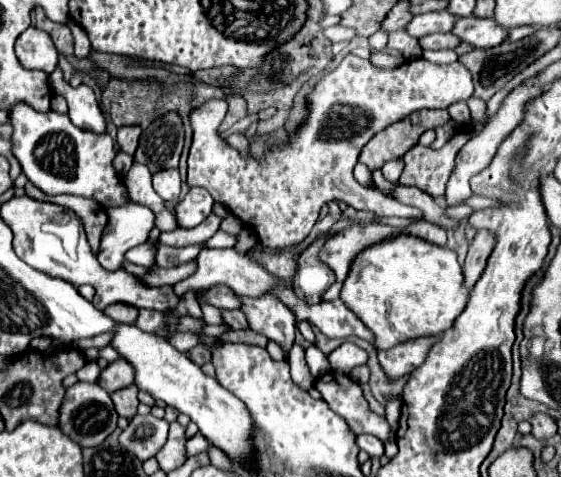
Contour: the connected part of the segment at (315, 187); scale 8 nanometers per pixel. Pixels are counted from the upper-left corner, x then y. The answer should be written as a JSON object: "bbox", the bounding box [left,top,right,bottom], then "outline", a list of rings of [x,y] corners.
{"bbox":[187,55,473,249],"outline":[[[347,55],[341,65],[329,73],[325,73],[313,87],[313,91],[307,95],[307,117],[299,125],[297,131],[293,131],[287,141],[271,145],[259,159],[251,153],[241,157],[241,153],[227,145],[225,139],[217,133],[213,119],[209,119],[209,111],[213,109],[211,101],[205,101],[191,113],[191,125],[193,125],[193,145],[189,151],[189,171],[187,171],[187,185],[189,187],[203,187],[211,193],[211,197],[225,207],[231,209],[231,213],[247,227],[253,227],[257,233],[257,239],[267,249],[285,249],[289,245],[301,243],[317,223],[319,211],[329,201],[345,201],[347,205],[355,209],[369,209],[375,215],[383,217],[421,217],[423,213],[415,207],[403,205],[393,197],[383,197],[381,191],[367,189],[359,185],[353,177],[353,167],[357,163],[357,157],[361,153],[361,147],[381,129],[387,125],[401,121],[409,113],[417,109],[447,109],[451,103],[467,101],[473,95],[473,81],[469,69],[461,65],[459,61],[453,65],[433,65],[425,59],[411,59],[399,65],[393,71],[377,69],[367,59]]]}

